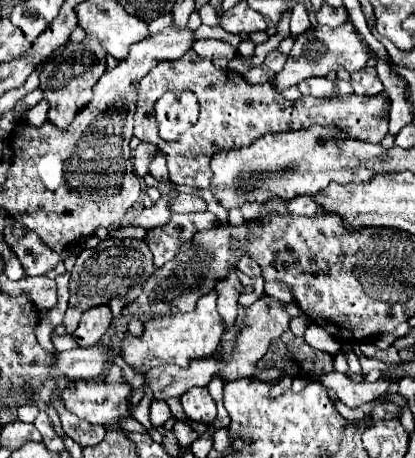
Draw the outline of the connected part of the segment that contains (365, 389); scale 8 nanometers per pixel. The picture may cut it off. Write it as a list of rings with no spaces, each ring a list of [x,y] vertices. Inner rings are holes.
[[[320,373],[320,375],[310,375],[312,379],[318,379],[324,387],[332,389],[336,393],[336,397],[348,405],[348,407],[358,407],[370,401],[376,401],[378,397],[386,395],[388,391],[388,381],[376,381],[376,383],[354,383],[348,377],[344,377],[344,373]]]

